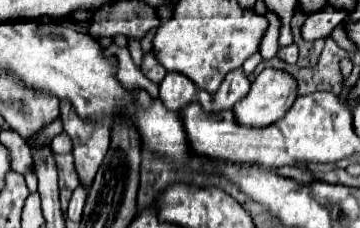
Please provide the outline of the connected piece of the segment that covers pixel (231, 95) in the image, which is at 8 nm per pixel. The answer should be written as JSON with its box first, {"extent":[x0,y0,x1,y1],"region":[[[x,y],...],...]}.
{"extent":[197,69,251,113],"region":[[[233,69],[231,73],[227,73],[227,77],[223,79],[217,93],[211,95],[211,93],[199,91],[197,101],[209,113],[219,113],[219,111],[225,111],[225,109],[233,109],[233,105],[247,95],[249,85],[251,83],[249,83],[247,75],[243,73],[243,69]]]}

